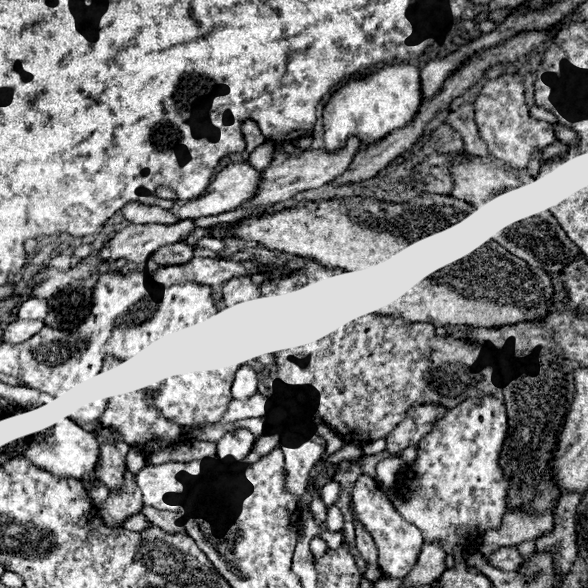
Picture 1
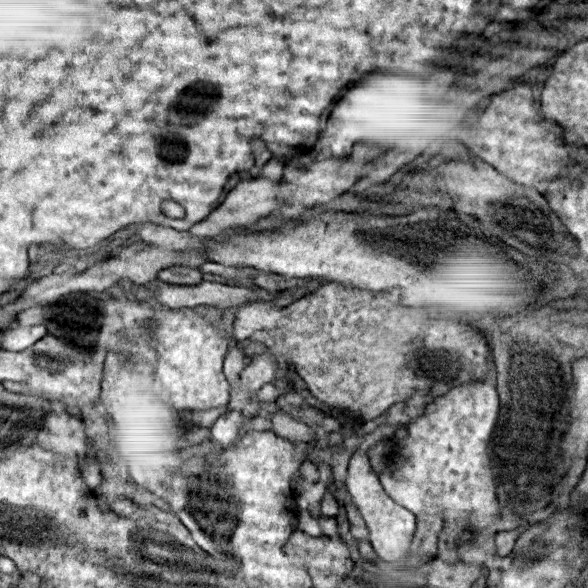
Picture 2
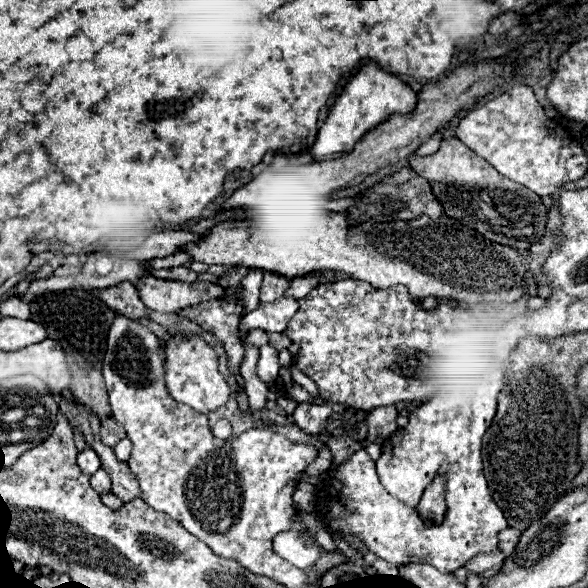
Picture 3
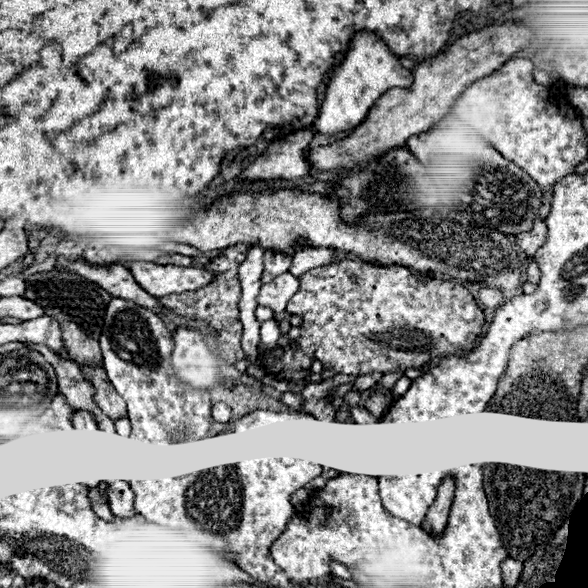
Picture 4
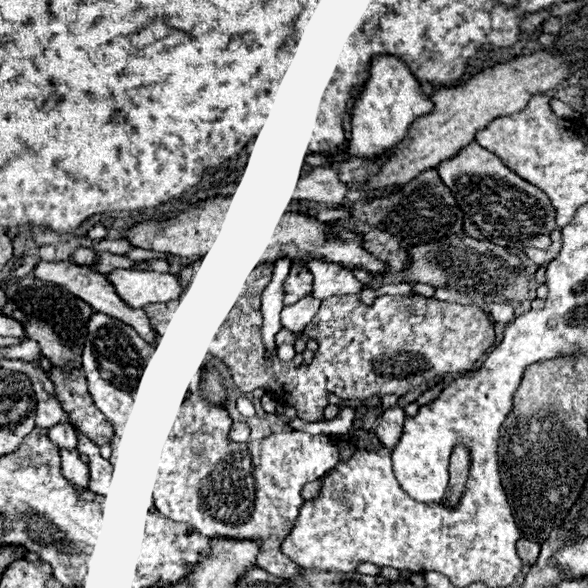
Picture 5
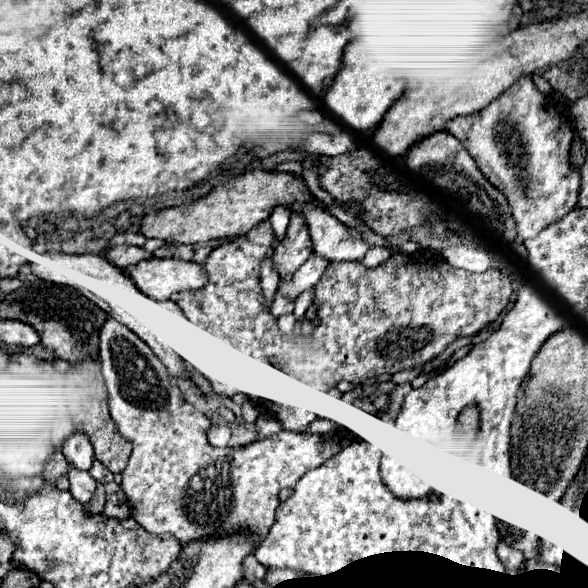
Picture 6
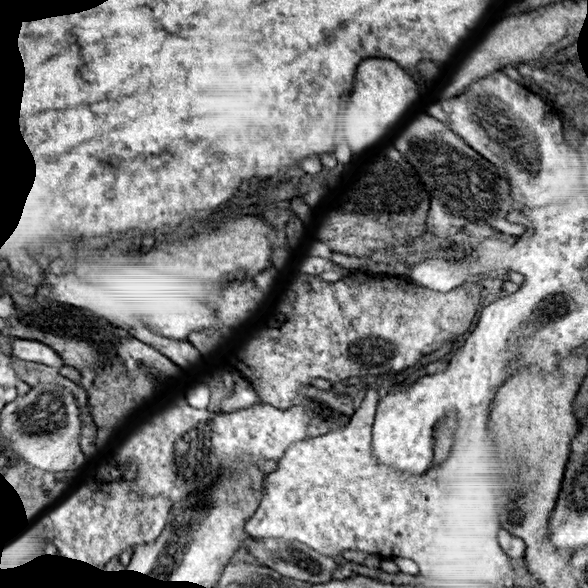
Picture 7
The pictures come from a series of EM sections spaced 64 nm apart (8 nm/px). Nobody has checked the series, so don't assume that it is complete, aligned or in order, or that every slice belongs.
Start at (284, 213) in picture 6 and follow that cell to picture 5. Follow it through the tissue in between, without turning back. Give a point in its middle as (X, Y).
(272, 297)

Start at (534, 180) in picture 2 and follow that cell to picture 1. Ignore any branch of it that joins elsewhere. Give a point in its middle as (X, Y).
(501, 113)

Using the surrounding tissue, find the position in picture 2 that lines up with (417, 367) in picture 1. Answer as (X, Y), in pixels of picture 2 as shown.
(409, 350)

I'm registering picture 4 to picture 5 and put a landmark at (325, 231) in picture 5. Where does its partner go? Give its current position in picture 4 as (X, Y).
(296, 204)

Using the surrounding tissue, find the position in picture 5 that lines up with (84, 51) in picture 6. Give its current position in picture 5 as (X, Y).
(38, 74)

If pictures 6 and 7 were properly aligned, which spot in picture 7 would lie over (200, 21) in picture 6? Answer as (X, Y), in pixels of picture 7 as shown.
(188, 68)

